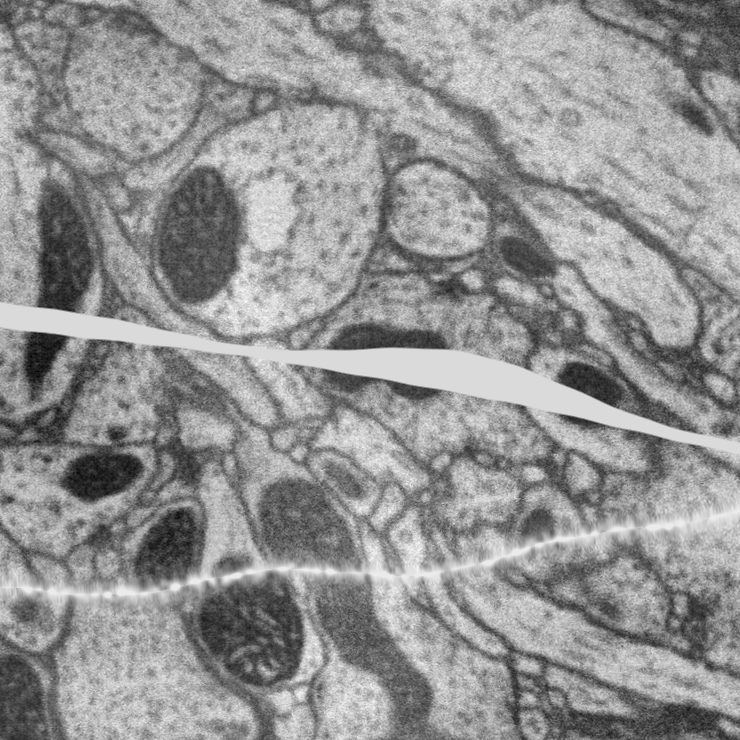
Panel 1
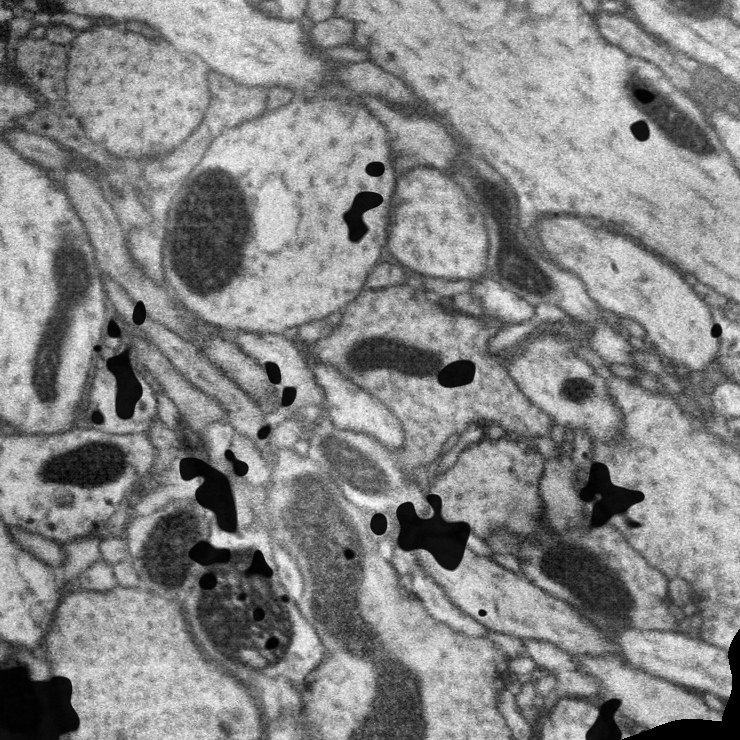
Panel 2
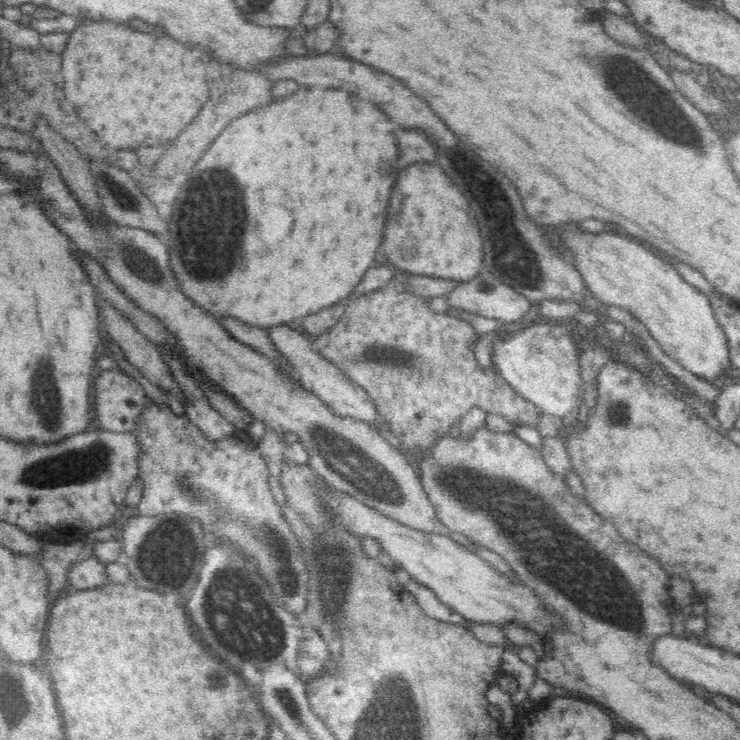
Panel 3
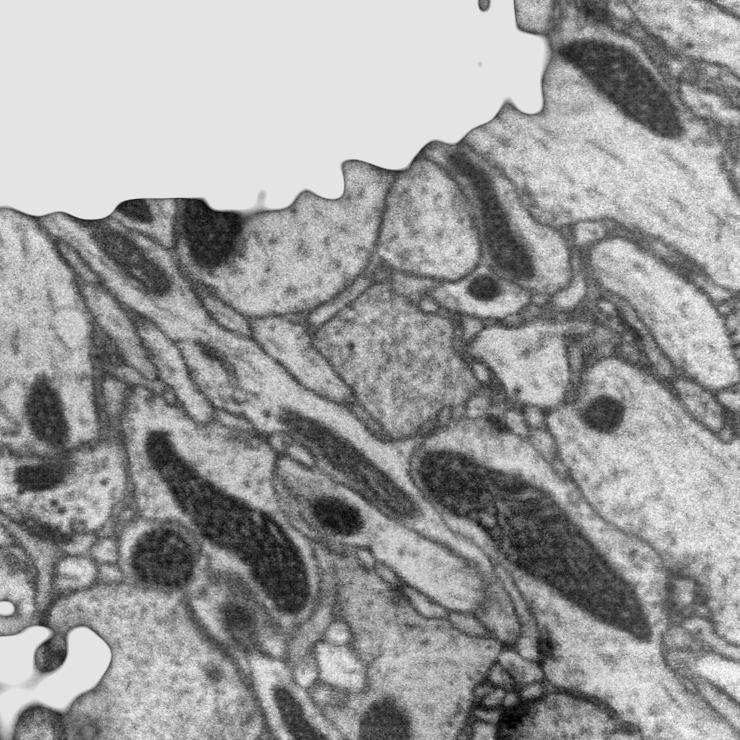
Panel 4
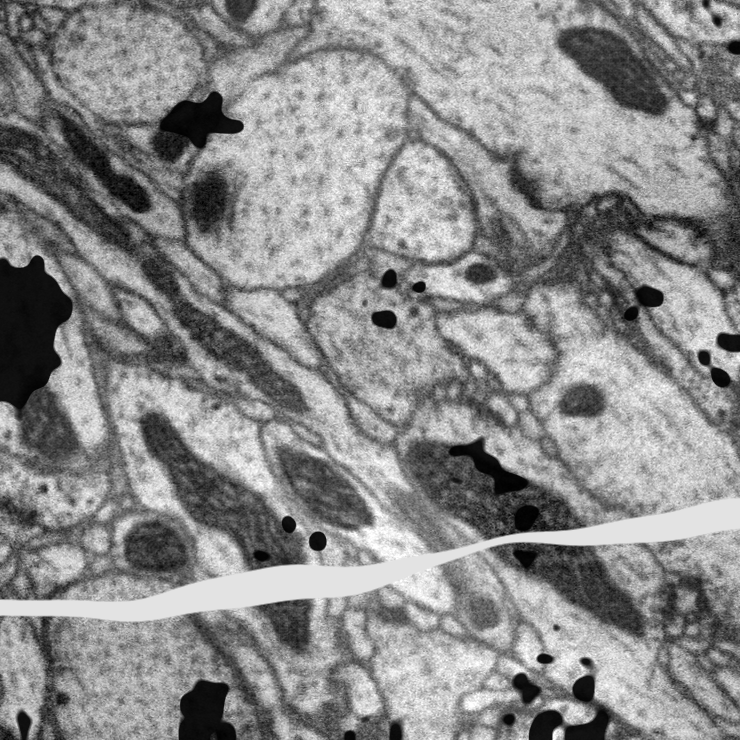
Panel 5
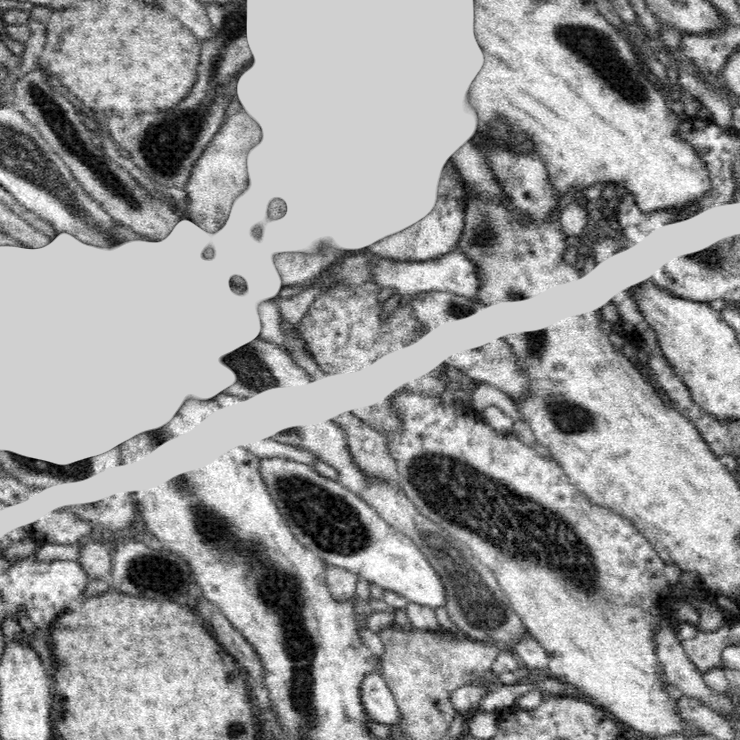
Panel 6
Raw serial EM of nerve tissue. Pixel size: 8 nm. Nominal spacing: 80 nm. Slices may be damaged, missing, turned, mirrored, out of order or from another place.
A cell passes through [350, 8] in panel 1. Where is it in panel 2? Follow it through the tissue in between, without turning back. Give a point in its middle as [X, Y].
[337, 32]

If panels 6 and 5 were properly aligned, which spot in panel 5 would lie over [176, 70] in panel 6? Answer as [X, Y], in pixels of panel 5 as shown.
[178, 64]

